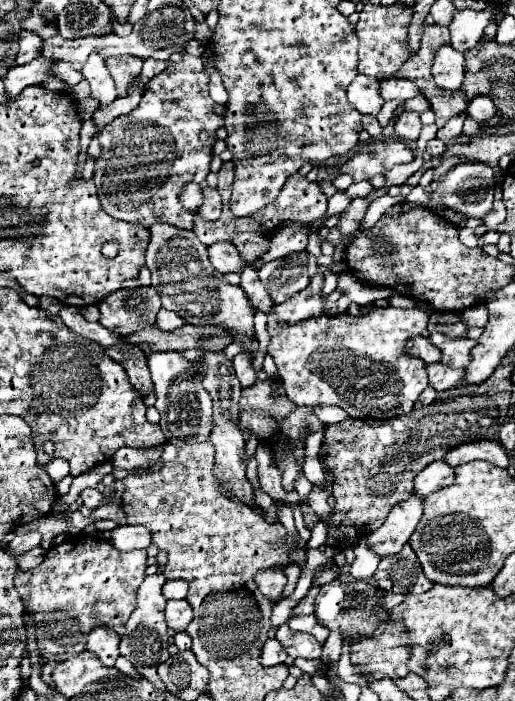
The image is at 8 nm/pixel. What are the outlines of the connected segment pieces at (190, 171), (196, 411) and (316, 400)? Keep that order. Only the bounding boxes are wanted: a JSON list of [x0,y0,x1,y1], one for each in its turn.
[[93,53,225,228],[147,350,213,448],[267,308,429,418]]

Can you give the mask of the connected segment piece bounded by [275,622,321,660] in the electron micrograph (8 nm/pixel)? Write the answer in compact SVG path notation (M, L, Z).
M285 622L277 628L275 638L283 644L285 652L293 658L297 658L297 656L309 658L309 660L319 660L321 658L321 644L315 642L315 638L311 634L291 630L289 622Z

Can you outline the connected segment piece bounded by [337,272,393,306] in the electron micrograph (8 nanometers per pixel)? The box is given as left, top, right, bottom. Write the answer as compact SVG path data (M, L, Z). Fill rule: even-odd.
M339 272L337 274L337 290L343 292L345 298L349 298L351 302L359 304L359 306L367 306L379 298L389 298L393 296L393 292L389 292L387 288L369 288L363 286L361 282L357 282L349 272Z

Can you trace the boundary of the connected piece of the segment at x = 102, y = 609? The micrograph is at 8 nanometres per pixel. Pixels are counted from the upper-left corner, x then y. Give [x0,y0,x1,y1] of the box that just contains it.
[15,536,147,662]

